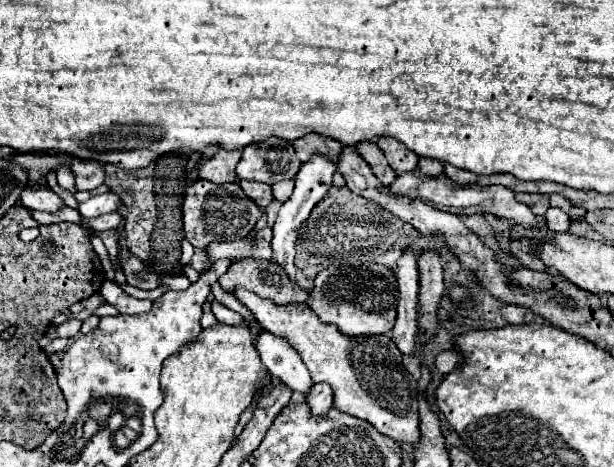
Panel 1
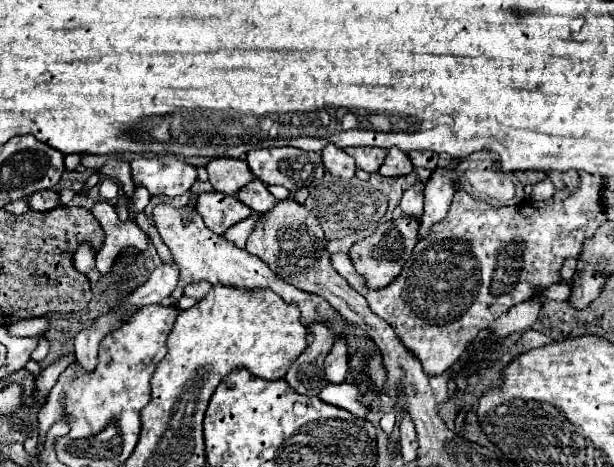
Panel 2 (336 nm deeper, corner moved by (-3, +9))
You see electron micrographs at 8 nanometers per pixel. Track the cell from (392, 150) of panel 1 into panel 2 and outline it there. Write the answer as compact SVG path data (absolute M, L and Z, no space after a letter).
M390 147L384 165L380 167L380 175L384 177L398 177L398 175L408 175L410 171L414 171L410 157L400 151L398 147Z

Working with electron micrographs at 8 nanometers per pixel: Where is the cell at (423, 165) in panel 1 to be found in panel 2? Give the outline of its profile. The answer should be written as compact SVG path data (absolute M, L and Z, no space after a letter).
M410 151L408 157L416 169L434 171L438 167L438 155L432 151Z

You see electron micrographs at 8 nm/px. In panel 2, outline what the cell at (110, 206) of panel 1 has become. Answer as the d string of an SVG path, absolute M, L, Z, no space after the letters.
M174 155L144 159L138 157L130 163L136 187L146 187L150 195L176 197L186 193L196 181L196 169Z

